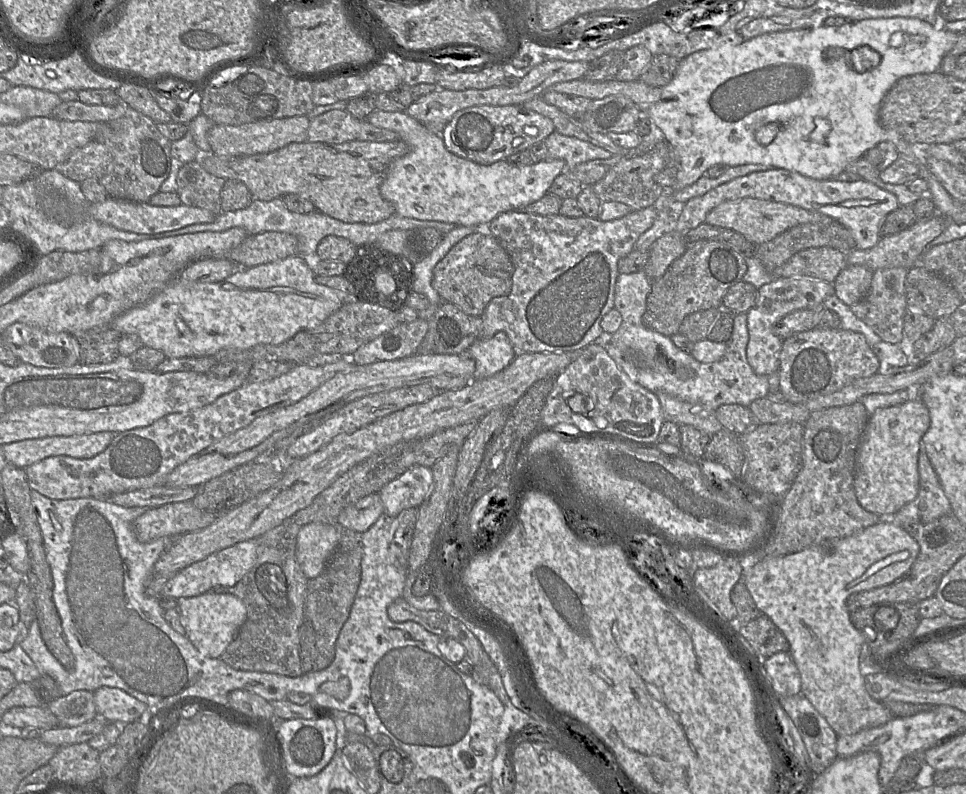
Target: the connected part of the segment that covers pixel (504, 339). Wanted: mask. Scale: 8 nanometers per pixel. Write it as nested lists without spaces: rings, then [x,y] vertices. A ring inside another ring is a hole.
[[[503,331],[489,339],[477,339],[466,351],[475,361],[474,379],[492,376],[507,367],[517,350]]]

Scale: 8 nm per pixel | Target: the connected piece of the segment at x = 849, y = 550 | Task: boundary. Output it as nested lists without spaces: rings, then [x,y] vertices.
[[[882,519],[875,525],[865,528],[861,532],[849,537],[828,541],[825,544],[810,546],[801,551],[777,557],[756,557],[752,560],[741,563],[743,574],[739,581],[744,581],[750,595],[752,596],[761,614],[769,617],[772,622],[782,631],[789,642],[789,654],[791,655],[801,677],[801,694],[806,697],[814,708],[826,719],[835,733],[840,735],[852,735],[863,729],[884,725],[892,719],[891,713],[883,703],[873,699],[867,692],[864,684],[864,677],[860,673],[860,663],[863,659],[871,657],[868,640],[863,632],[857,630],[850,621],[850,614],[846,608],[846,599],[853,593],[858,593],[880,586],[890,584],[905,575],[919,554],[919,545],[904,528],[892,519]]]

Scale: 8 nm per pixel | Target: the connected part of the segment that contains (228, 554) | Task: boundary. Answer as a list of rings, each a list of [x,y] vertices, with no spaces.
[[[249,539],[216,551],[177,572],[164,585],[162,595],[188,598],[211,591],[216,587],[234,586],[254,565],[257,557],[257,540]]]

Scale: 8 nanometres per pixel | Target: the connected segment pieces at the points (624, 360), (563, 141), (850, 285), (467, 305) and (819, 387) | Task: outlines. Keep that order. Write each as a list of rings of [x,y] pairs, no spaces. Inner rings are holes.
[[[644,271],[619,274],[616,282],[614,307],[622,315],[622,324],[612,334],[604,334],[601,341],[610,357],[635,383],[652,392],[665,392],[682,401],[700,404],[713,412],[722,405],[738,404],[744,407],[770,393],[770,377],[757,375],[747,361],[749,341],[747,313],[734,315],[731,338],[726,352],[717,362],[701,363],[690,353],[679,349],[671,337],[644,326],[642,317],[652,282]]]
[[[551,133],[544,140],[547,147],[547,159],[560,159],[566,163],[566,171],[571,171],[577,165],[592,160],[609,159],[611,152],[594,144],[560,134]]]
[[[847,265],[837,276],[835,295],[849,307],[860,302],[869,292],[874,271],[861,265]]]
[[[477,229],[455,244],[435,265],[432,287],[442,301],[458,306],[468,315],[481,316],[493,298],[510,293],[513,274],[514,265],[507,252],[485,229]]]
[[[814,328],[797,333],[783,341],[779,356],[779,392],[793,404],[832,394],[851,382],[878,373],[880,361],[864,335],[837,329]]]

